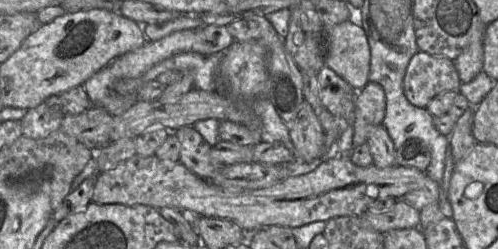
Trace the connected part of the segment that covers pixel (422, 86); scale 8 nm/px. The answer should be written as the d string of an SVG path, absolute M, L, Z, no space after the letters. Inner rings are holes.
M418 51L409 61L403 78L403 90L406 99L415 107L426 108L437 95L459 90L461 81L452 60L446 57L436 57Z

